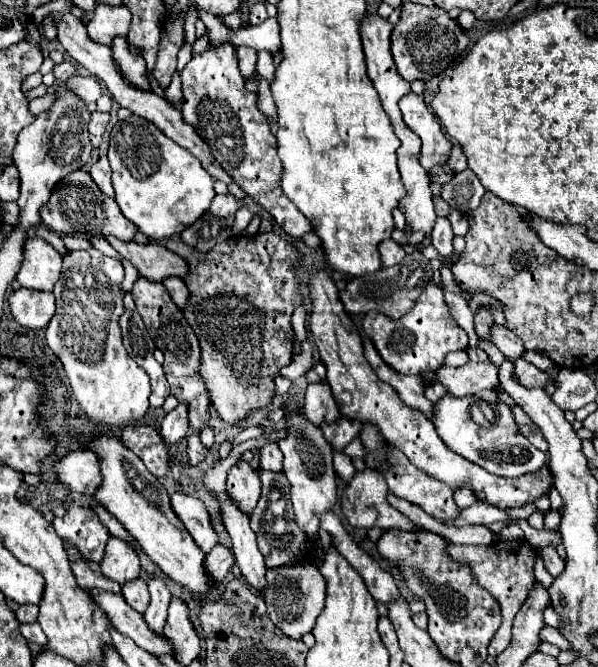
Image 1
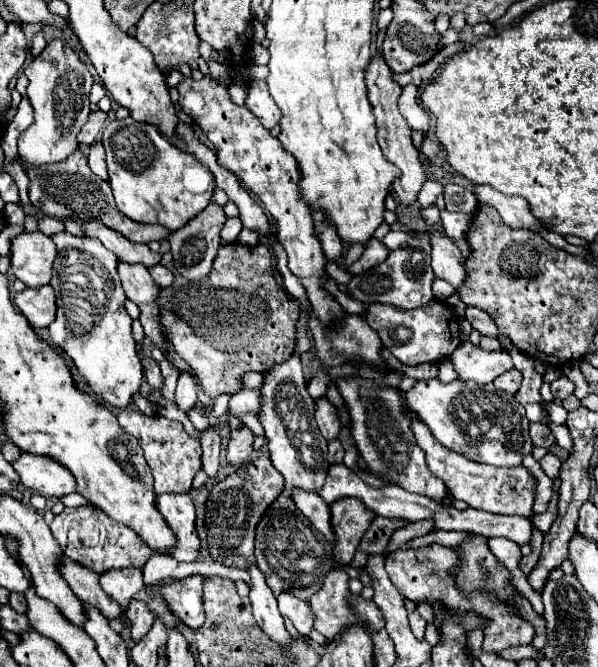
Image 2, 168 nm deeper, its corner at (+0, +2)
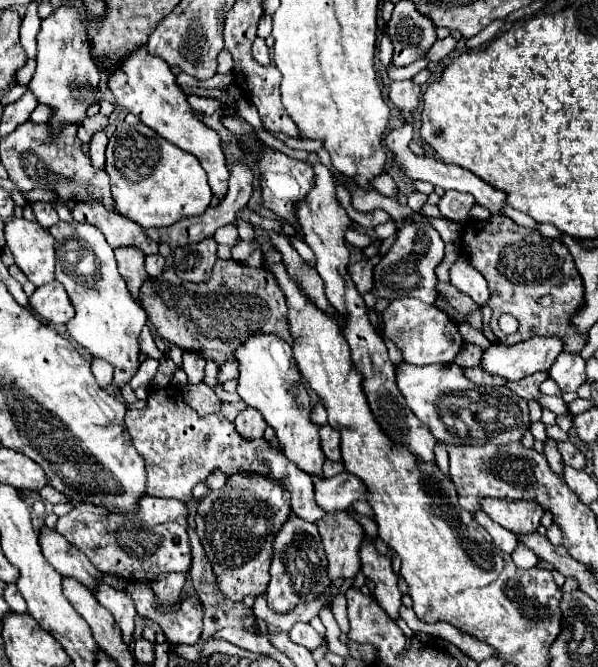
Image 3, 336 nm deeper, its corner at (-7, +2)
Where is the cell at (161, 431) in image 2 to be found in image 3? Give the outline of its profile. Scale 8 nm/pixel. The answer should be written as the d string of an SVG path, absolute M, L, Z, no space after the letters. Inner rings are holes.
M152 387L148 391L146 407L142 411L126 411L124 425L132 437L134 449L144 457L146 473L148 473L148 489L150 497L166 497L188 503L190 491L196 483L206 481L212 471L222 471L224 475L232 475L238 471L260 473L264 477L278 479L280 485L290 491L292 511L304 519L316 523L324 517L324 511L316 507L314 501L314 483L308 473L304 473L296 463L284 457L284 451L272 447L264 437L258 441L244 441L240 433L236 433L234 425L220 413L210 413L200 417L186 401L180 389L168 387Z

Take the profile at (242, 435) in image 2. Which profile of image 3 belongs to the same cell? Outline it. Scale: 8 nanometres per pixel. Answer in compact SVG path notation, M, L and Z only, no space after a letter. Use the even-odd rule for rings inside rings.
M246 407L234 421L236 431L246 439L260 439L264 435L264 429L268 427L262 413L258 409Z

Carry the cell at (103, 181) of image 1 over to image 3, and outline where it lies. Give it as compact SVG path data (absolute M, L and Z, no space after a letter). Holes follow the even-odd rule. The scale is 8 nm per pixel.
M98 131L92 139L90 139L90 159L92 159L92 165L96 165L98 169L104 169L104 151L106 151L106 133L104 131Z

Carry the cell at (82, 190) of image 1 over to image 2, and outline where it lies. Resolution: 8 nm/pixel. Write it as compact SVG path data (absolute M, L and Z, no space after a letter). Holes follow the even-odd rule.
M75 151L71 157L67 157L61 163L55 165L43 165L43 167L33 167L33 169L25 169L29 175L29 197L33 207L47 215L47 217L57 217L57 219L73 219L77 223L87 223L87 221L101 221L105 227L121 233L123 237L127 237L129 241L135 243L149 243L149 241L161 241L165 237L169 237L169 231L159 227L159 225L145 225L145 223L137 223L129 217L125 217L113 201L113 193L107 181L103 181L101 177L97 177L89 165L87 165L87 157L81 151Z

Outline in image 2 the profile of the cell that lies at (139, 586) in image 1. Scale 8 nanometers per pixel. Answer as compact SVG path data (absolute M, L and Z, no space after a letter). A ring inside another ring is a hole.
M133 599L133 601L129 601L129 605L125 609L125 615L131 621L131 633L129 633L131 639L139 641L141 637L145 637L149 627L151 627L151 623L153 623L153 615L151 615L149 607L143 601Z

